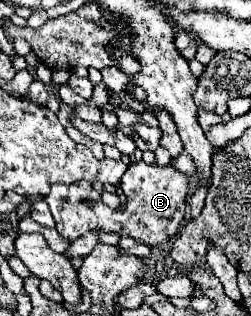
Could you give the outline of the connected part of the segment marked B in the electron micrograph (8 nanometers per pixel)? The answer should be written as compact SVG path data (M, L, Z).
M132 162L124 174L124 194L126 208L113 210L103 203L102 197L91 182L82 180L74 184L52 184L46 202L56 220L56 230L66 240L76 240L86 232L114 232L122 238L134 238L150 248L160 246L170 240L184 218L188 176L180 174L172 166L150 166L146 162Z

